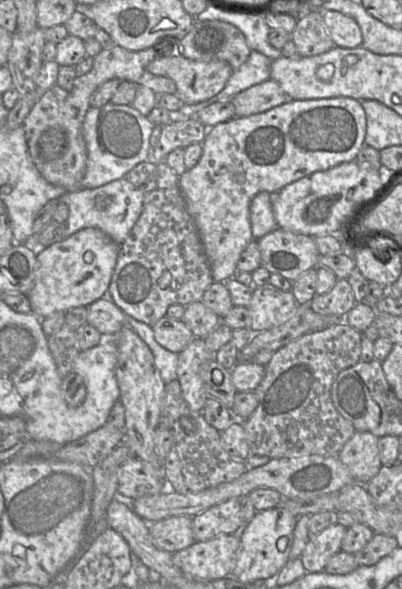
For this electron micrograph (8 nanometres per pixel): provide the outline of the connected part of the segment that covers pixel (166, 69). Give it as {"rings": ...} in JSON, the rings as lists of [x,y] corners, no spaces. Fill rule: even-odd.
{"rings":[[[173,37],[159,39],[153,46],[158,58],[150,62],[148,71],[157,76],[168,77],[176,84],[175,95],[184,105],[197,104],[216,96],[223,90],[234,69],[225,61],[194,61],[180,54],[179,40]]]}

